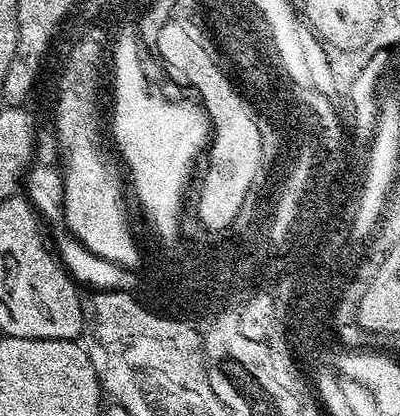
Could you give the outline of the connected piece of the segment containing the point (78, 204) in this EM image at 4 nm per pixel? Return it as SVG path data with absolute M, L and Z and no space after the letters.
M69 71L69 75L65 75L65 92L62 92L60 110L61 132L57 134L57 142L60 144L60 162L63 164L66 225L69 232L91 253L120 267L132 269L140 261L141 251L133 240L133 231L125 216L125 191L121 188L121 175L117 172L118 160L110 156L110 144L101 147L101 143L97 143L97 131L89 127L89 119L93 119L93 87L97 87L97 83L93 83L93 75L85 79L85 71L81 71L81 75L77 75L77 71Z

